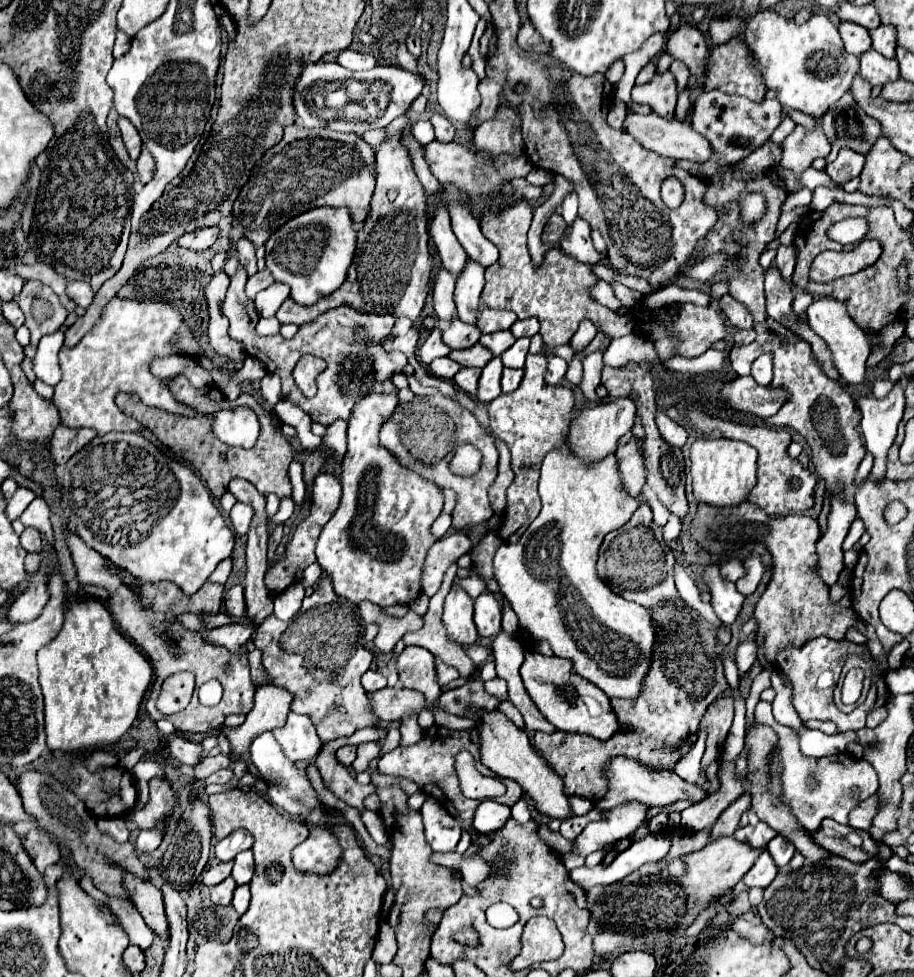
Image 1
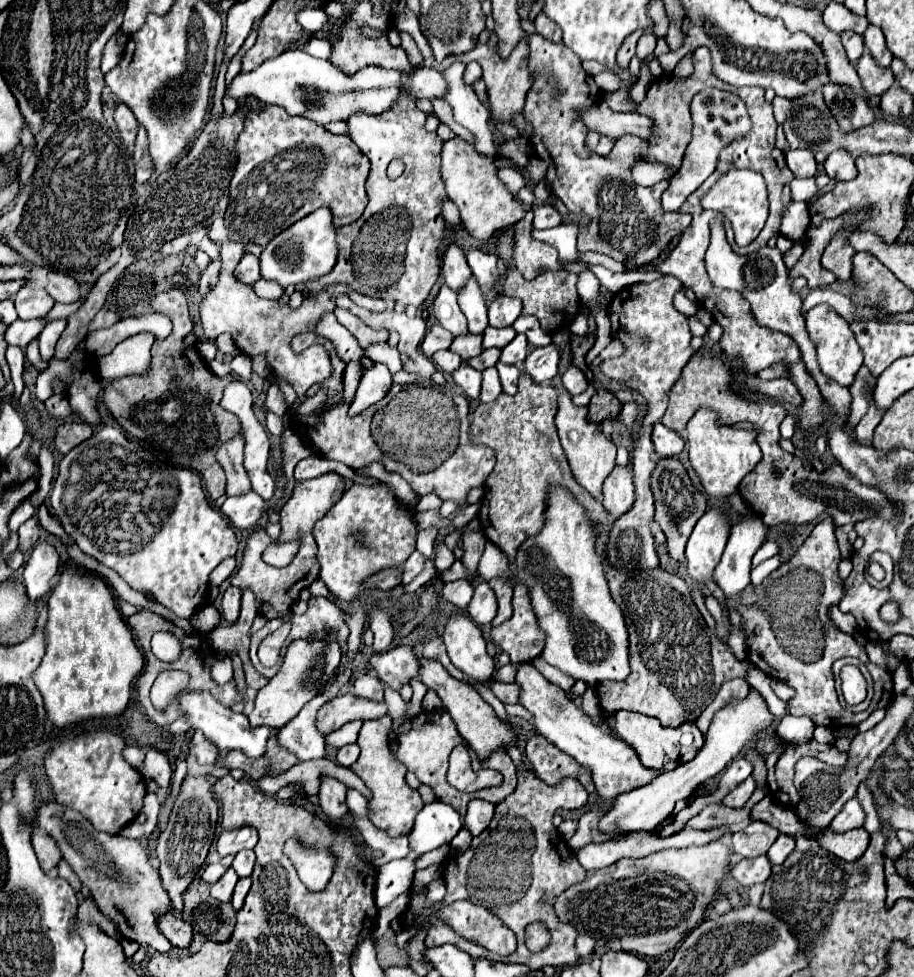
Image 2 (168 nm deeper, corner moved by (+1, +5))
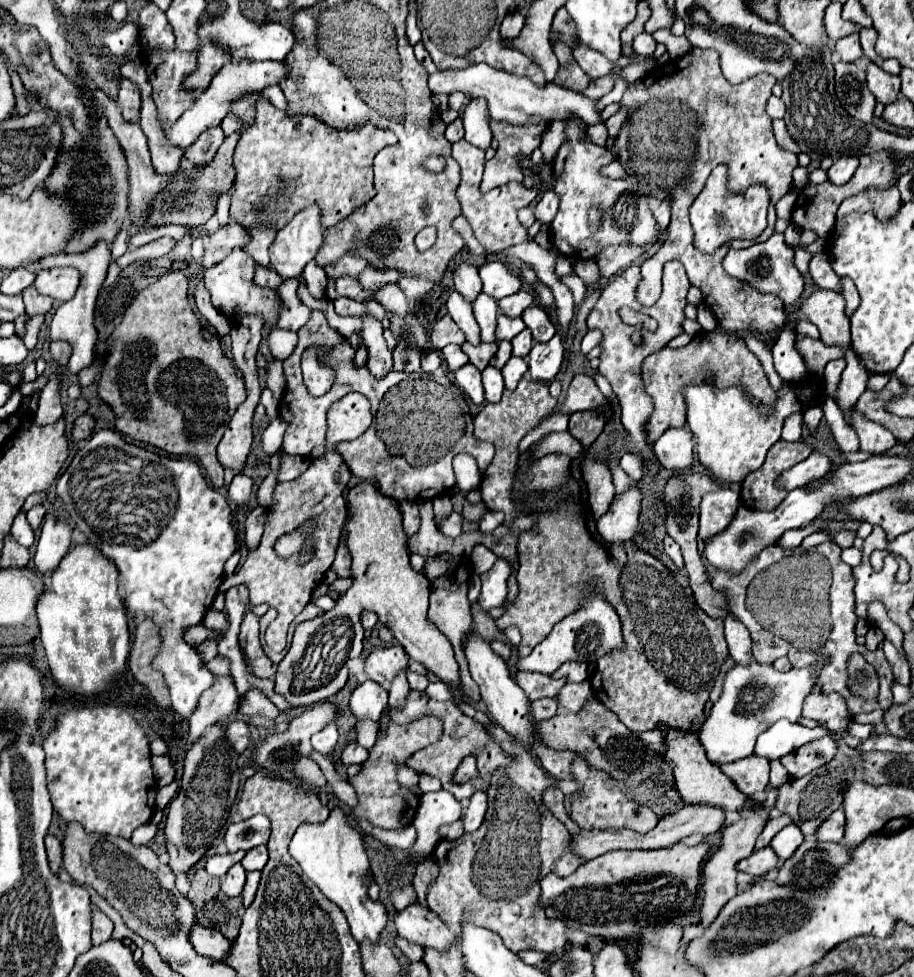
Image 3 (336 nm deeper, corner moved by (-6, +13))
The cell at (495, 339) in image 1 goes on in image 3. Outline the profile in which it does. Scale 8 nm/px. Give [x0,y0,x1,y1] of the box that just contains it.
[496,314,526,340]

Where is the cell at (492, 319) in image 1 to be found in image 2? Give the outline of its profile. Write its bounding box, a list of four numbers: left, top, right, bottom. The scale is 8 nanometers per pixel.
[489,294,523,328]

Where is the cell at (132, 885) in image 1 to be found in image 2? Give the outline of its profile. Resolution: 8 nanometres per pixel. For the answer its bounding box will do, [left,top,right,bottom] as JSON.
[159,914,193,948]

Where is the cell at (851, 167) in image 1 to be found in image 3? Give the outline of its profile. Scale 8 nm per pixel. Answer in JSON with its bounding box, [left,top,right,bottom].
[828,156,858,184]

